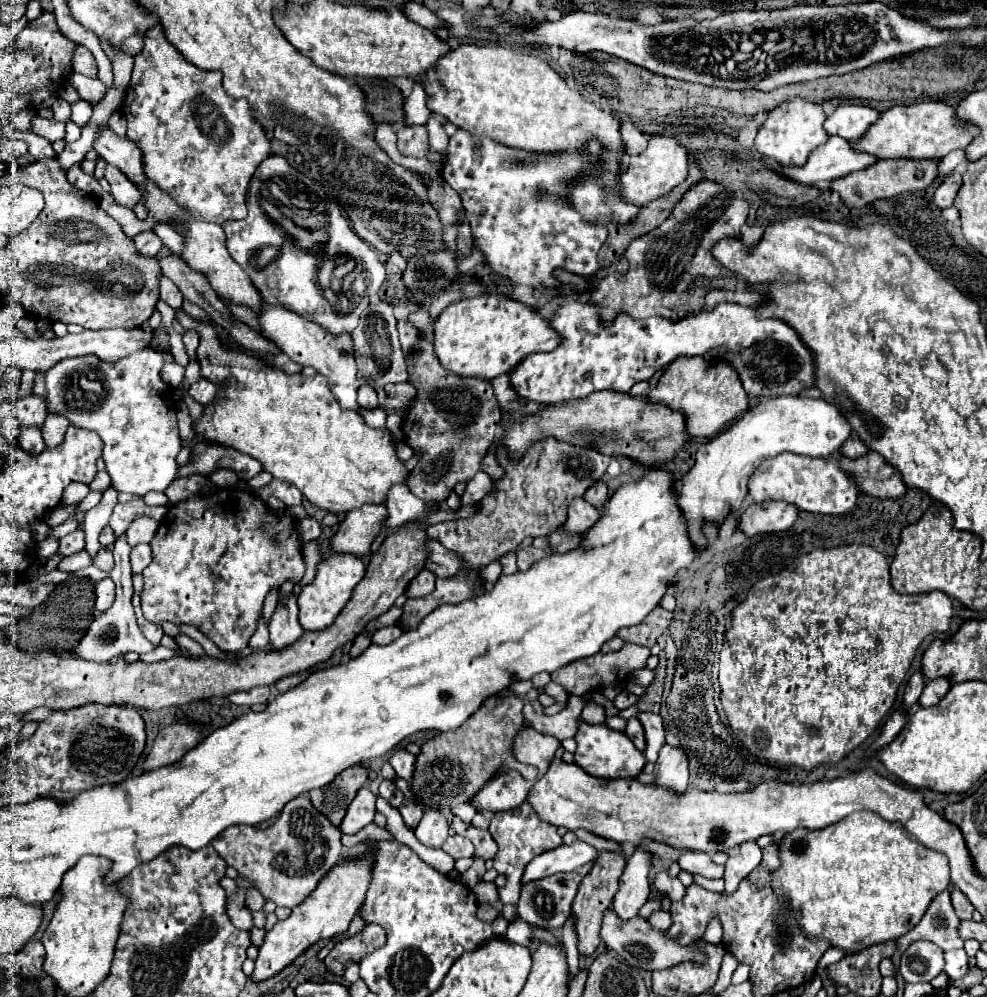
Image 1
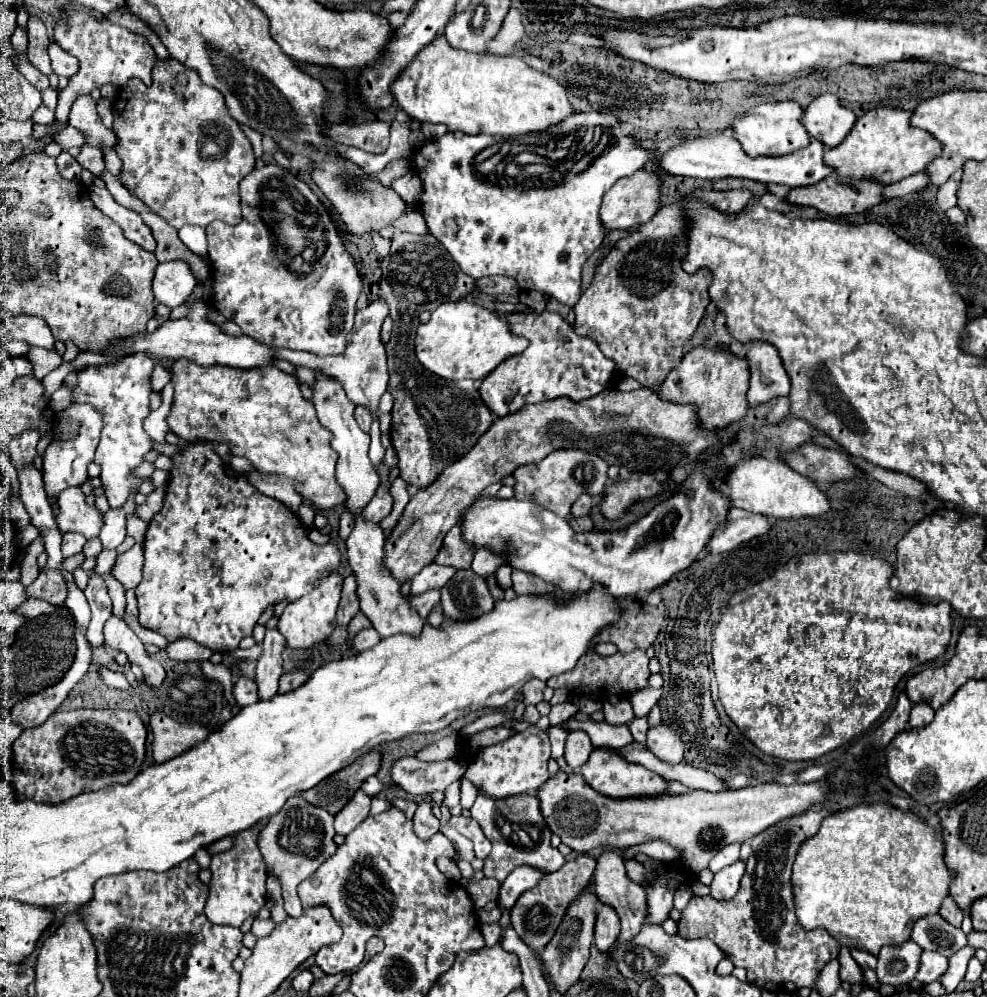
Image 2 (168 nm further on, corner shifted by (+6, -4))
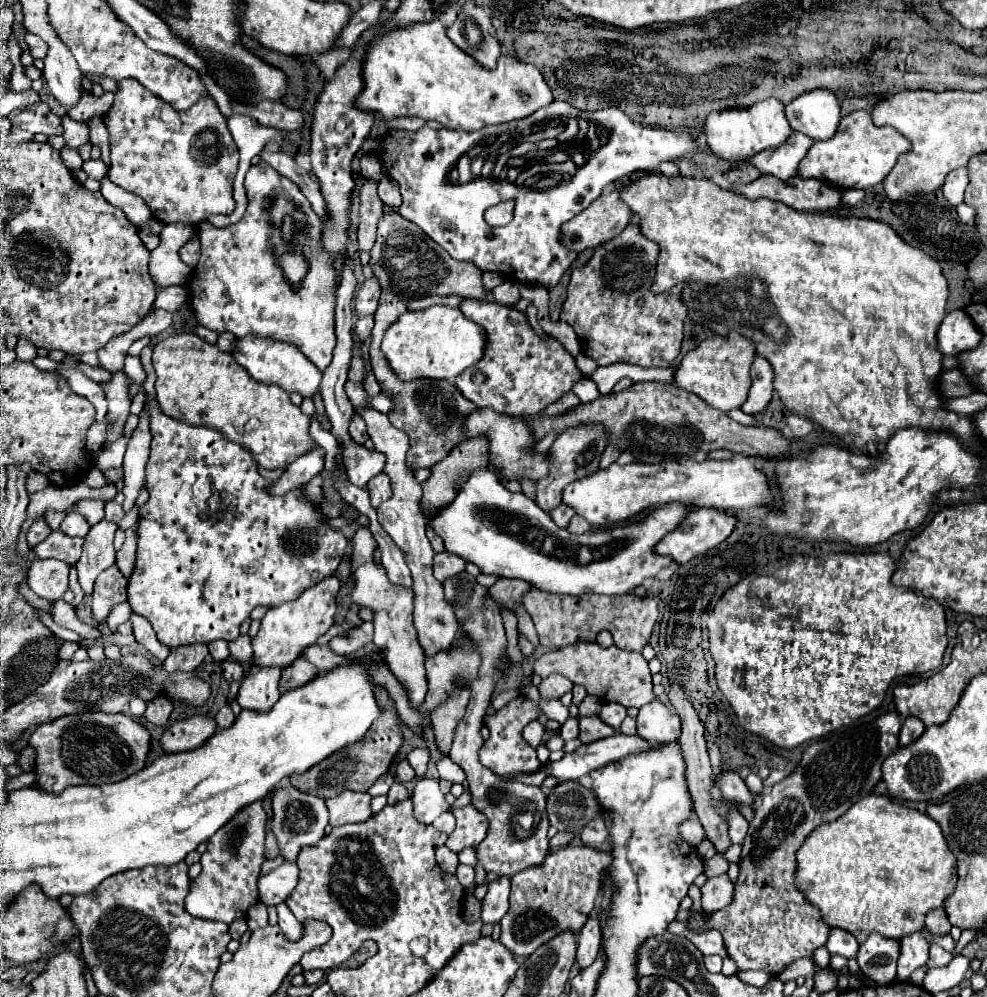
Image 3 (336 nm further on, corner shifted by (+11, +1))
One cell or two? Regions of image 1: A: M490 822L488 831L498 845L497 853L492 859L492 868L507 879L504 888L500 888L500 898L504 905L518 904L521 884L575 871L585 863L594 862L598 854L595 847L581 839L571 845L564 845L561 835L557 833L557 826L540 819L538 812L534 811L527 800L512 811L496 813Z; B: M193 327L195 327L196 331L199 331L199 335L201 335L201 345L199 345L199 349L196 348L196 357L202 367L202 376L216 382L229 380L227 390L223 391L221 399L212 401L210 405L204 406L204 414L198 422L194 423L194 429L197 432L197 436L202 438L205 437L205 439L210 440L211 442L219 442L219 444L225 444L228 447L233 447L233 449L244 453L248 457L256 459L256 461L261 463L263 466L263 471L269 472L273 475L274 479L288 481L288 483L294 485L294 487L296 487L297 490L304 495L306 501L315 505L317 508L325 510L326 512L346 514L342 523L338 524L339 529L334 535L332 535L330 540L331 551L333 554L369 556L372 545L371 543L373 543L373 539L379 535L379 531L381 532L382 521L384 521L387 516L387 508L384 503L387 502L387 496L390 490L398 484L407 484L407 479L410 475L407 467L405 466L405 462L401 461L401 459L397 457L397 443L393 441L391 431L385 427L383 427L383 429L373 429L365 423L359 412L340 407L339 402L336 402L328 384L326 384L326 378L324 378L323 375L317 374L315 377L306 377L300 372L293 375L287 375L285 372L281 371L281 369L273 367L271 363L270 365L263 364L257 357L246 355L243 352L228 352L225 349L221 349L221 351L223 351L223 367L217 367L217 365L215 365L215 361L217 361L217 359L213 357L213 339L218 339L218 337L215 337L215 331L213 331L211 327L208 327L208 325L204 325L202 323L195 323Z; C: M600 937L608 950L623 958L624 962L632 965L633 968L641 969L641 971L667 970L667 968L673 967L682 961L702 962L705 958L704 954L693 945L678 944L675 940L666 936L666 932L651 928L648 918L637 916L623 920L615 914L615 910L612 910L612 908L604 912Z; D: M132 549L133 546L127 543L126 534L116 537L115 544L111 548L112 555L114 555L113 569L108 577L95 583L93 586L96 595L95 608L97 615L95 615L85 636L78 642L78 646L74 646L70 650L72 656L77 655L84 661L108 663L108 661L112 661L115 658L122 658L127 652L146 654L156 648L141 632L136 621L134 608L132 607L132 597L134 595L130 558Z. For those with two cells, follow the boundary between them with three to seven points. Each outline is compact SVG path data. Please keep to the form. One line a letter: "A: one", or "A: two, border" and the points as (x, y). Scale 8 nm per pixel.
A: two, border (563, 845), (560, 844), (545, 850), (536, 856), (522, 872), (521, 883)
B: two, border (383, 504), (364, 504), (349, 510), (346, 514)
C: one
D: two, border (108, 577), (114, 583), (115, 598), (110, 606), (97, 614)

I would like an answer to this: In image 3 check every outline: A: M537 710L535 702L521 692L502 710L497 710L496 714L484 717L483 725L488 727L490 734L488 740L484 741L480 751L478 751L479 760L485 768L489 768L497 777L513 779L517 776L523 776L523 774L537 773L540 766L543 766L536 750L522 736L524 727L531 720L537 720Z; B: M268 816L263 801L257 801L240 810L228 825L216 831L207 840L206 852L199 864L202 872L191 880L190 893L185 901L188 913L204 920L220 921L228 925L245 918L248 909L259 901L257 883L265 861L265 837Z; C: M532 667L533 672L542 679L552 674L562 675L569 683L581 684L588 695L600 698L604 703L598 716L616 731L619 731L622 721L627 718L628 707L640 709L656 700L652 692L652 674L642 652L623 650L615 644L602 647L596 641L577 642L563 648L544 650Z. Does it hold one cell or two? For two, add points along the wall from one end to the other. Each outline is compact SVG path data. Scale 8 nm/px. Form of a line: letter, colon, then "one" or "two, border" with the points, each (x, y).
A: one
B: one
C: two, border (604, 702), (606, 700), (616, 701), (626, 709)

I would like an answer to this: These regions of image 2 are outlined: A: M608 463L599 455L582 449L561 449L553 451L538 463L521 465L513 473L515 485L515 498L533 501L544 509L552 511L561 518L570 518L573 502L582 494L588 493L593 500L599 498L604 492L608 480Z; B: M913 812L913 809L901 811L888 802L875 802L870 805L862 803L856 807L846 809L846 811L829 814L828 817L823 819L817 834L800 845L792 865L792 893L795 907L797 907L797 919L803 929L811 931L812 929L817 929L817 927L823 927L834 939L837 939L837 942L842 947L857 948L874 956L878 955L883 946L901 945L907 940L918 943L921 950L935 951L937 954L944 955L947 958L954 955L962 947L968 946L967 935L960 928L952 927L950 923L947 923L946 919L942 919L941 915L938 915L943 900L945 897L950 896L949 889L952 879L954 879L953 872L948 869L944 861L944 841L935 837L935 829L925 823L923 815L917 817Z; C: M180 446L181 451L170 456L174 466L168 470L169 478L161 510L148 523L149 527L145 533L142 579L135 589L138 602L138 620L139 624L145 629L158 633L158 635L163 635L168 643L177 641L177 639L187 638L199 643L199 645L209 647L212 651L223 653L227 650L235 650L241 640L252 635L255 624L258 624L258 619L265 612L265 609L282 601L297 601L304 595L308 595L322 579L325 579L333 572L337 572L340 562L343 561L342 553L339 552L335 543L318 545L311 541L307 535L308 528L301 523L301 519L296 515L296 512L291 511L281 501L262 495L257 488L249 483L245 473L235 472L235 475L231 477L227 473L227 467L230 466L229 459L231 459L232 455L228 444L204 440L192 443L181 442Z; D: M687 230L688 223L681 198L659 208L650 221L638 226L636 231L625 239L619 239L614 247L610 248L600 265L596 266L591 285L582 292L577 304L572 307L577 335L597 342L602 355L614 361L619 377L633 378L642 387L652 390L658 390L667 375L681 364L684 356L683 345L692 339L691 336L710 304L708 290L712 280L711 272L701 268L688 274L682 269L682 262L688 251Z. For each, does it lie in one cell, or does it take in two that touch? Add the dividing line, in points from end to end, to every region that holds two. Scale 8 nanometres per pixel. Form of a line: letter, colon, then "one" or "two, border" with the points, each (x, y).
A: one
B: two, border (937, 914), (921, 917), (912, 926), (910, 939)
C: one
D: one

